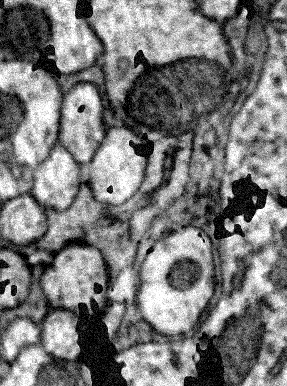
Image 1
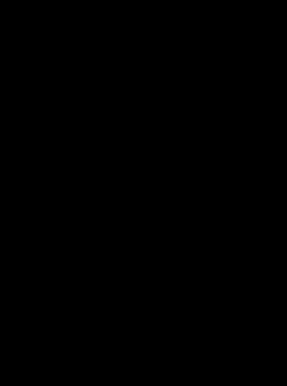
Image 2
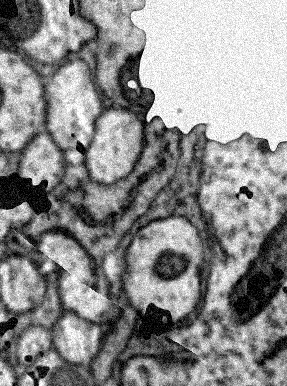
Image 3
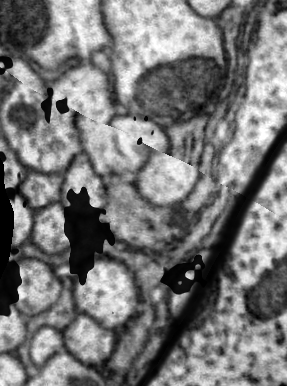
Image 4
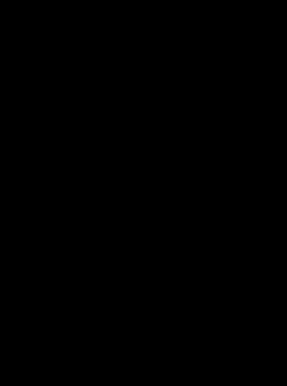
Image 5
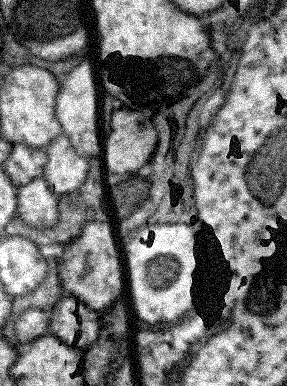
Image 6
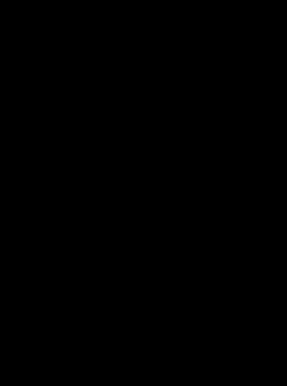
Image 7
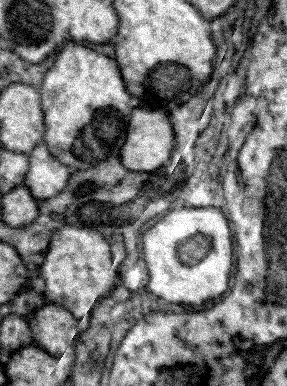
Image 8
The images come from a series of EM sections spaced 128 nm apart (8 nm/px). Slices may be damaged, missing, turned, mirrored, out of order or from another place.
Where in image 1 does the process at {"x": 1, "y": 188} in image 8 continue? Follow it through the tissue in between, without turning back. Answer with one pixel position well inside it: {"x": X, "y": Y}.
{"x": 8, "y": 182}

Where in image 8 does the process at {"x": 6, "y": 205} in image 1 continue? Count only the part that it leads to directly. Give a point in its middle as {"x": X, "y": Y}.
{"x": 19, "y": 210}

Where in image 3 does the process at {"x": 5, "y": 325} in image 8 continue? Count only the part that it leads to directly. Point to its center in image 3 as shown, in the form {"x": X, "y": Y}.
{"x": 36, "y": 340}

